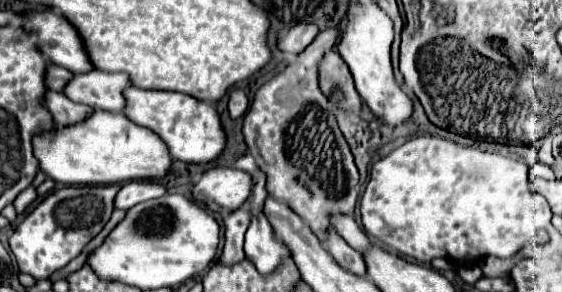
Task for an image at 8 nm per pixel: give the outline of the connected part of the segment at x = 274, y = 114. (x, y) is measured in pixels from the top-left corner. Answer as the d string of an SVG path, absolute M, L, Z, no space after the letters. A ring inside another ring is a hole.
M338 29L320 31L294 63L256 91L242 123L248 153L268 175L268 193L296 211L320 239L330 227L328 215L352 215L360 193L354 157L330 111L330 101L318 87L318 63L336 39Z

